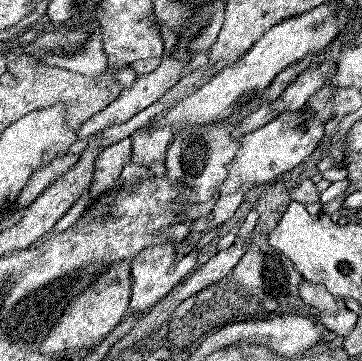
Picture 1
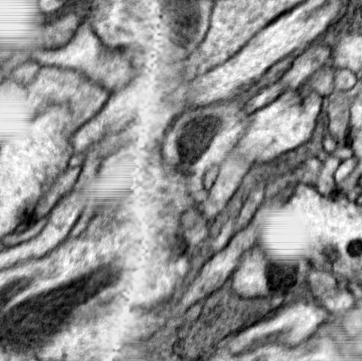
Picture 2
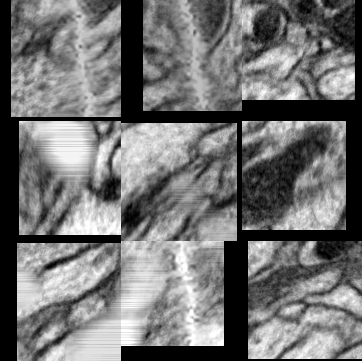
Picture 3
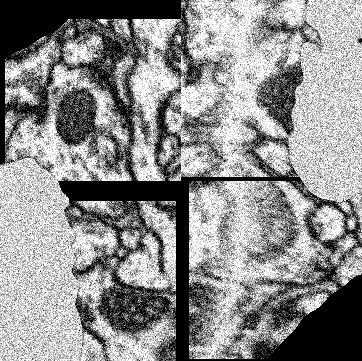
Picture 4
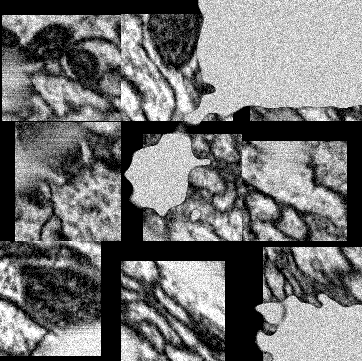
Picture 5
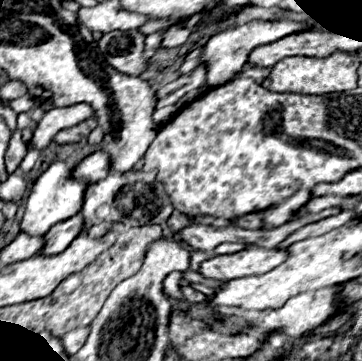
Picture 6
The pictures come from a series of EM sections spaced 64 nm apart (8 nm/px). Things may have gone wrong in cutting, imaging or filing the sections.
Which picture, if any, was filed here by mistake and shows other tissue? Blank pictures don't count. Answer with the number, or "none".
4

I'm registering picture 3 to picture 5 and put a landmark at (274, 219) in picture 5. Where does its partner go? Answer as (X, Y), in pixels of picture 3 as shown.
(79, 319)

